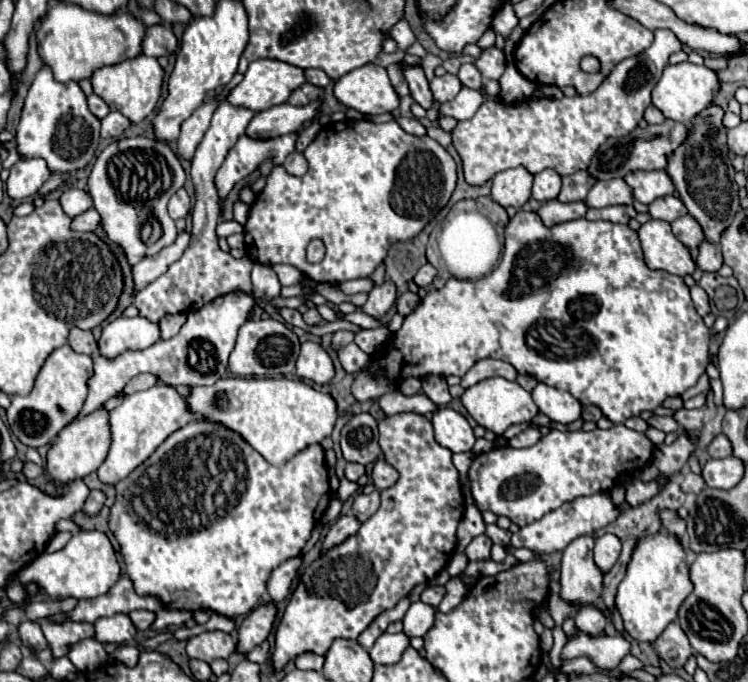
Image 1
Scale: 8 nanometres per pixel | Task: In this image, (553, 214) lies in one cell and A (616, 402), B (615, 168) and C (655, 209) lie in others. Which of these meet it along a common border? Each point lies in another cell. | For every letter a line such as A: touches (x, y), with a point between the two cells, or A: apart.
A: touches (558, 223)
B: apart
C: apart

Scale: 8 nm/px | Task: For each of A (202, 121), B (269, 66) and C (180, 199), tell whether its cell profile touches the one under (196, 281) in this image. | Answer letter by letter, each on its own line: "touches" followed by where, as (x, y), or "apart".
A: touches (205, 132)
B: touches (239, 106)
C: touches (191, 208)

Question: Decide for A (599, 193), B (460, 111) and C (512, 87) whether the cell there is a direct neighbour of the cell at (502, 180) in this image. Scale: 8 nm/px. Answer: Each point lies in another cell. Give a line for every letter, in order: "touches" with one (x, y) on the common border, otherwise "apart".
A: apart
B: apart
C: apart

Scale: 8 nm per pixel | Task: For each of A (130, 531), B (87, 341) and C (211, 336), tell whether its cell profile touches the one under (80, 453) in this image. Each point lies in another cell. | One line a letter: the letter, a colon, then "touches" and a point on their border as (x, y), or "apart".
A: apart
B: apart
C: touches (89, 413)

